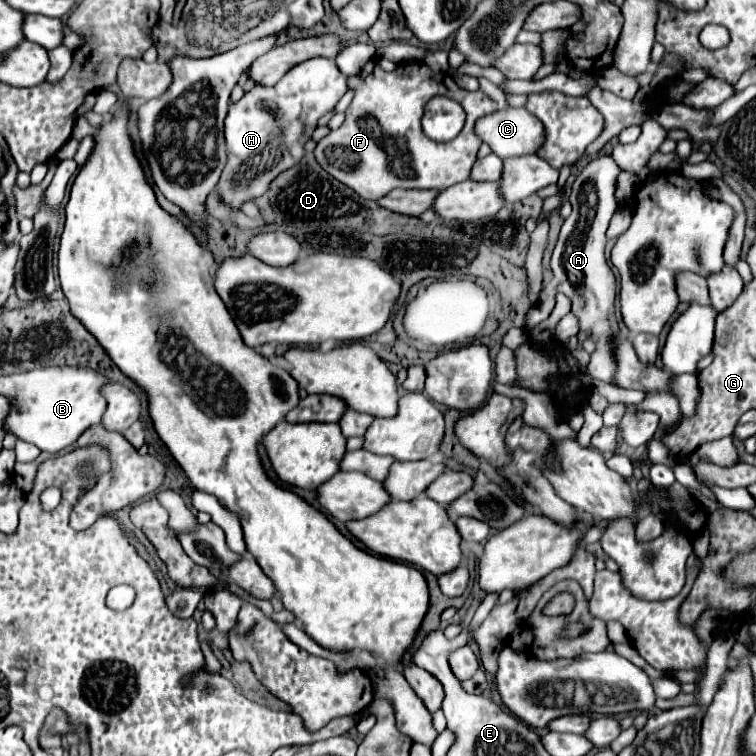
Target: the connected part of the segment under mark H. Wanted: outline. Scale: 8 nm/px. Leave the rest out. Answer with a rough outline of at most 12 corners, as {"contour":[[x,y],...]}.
{"contour":[[334,59],[232,103],[218,181],[238,209],[302,159],[346,91]]}

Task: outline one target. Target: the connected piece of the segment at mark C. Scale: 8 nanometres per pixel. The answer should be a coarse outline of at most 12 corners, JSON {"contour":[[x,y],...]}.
{"contour":[[496,109],[474,131],[502,159],[534,153],[542,123]]}

